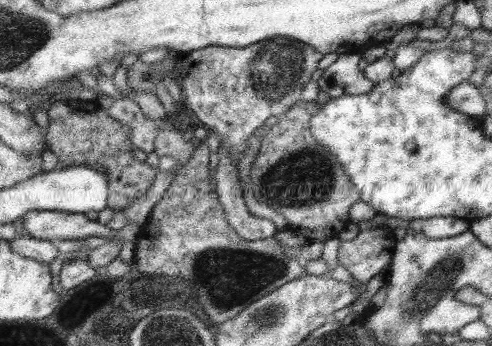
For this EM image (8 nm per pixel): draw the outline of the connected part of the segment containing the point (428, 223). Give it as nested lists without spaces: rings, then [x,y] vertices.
[[[453,217],[408,220],[408,228],[430,239],[451,238],[468,229],[469,222]]]

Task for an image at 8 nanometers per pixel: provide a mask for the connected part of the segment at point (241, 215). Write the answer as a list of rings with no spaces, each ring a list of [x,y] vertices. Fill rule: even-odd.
[[[223,149],[218,150],[216,154],[219,157],[219,162],[212,171],[214,177],[212,186],[216,200],[223,208],[227,224],[243,240],[261,240],[273,237],[277,231],[273,223],[262,218],[255,218],[247,211],[244,202],[246,192],[240,188],[234,159],[230,158],[230,154]]]

